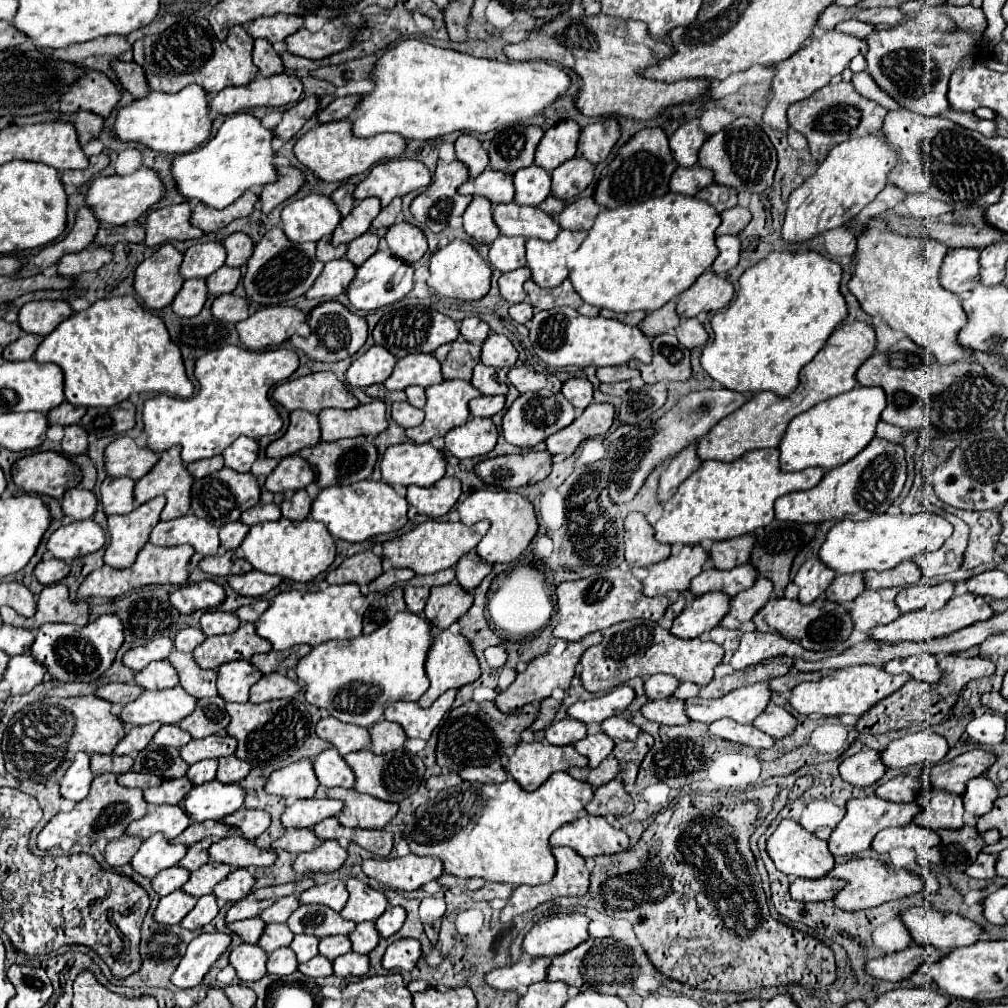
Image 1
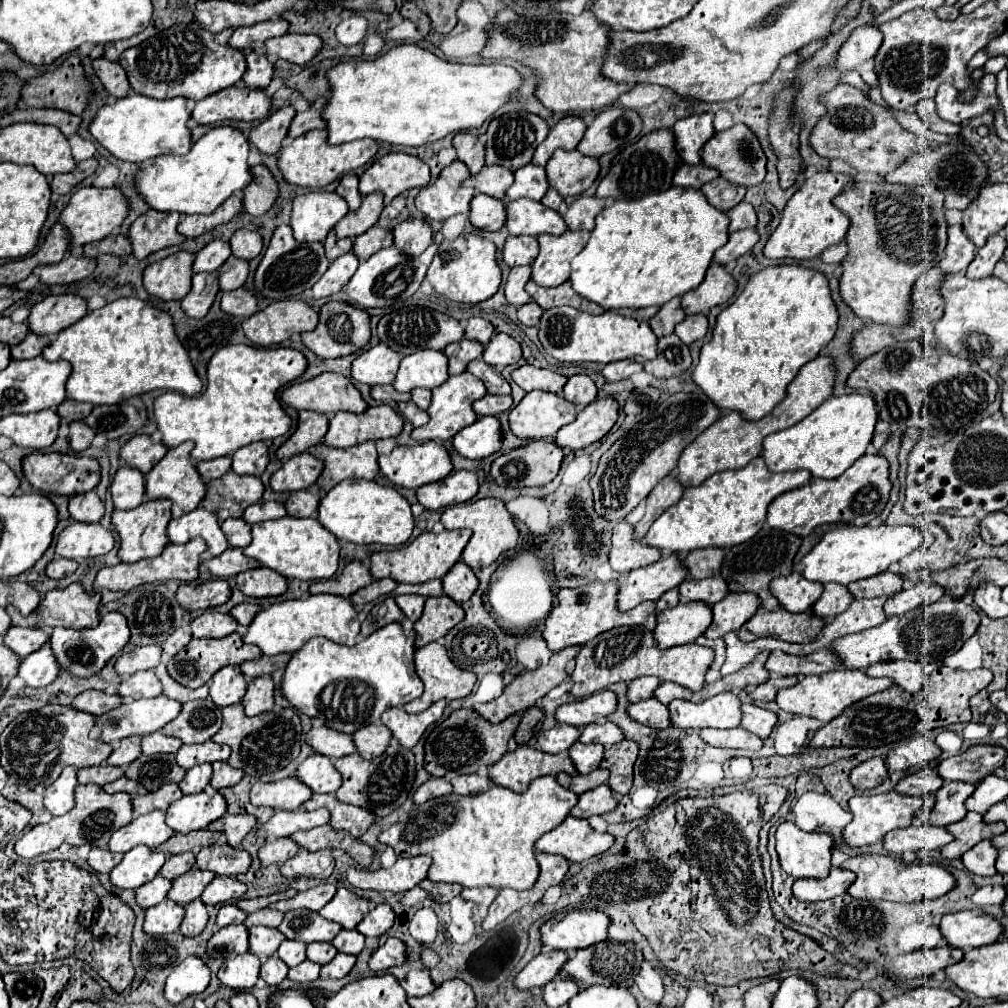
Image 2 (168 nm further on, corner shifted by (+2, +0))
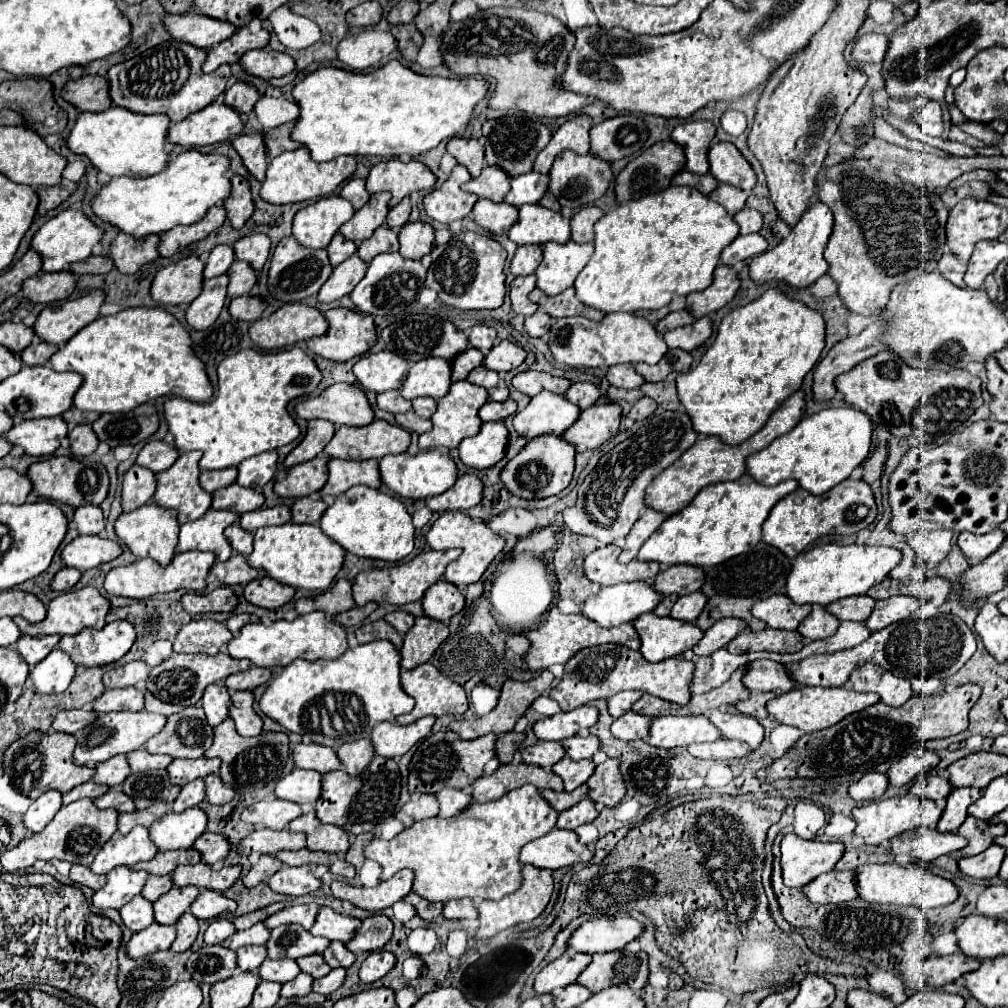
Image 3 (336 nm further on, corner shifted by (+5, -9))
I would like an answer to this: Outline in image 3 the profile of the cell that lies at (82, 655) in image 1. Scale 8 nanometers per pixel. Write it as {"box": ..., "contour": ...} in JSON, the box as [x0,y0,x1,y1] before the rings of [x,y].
{"box":[58,620,136,668],"contour":[[[116,620],[102,630],[88,628],[76,636],[64,636],[58,648],[64,650],[78,666],[98,668],[118,662],[134,644],[136,632],[128,620]]]}

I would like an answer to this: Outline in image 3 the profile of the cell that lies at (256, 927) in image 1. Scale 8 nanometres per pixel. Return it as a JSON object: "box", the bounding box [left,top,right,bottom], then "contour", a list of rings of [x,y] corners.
{"box":[186,944,238,982],"contour":[[[220,944],[216,946],[202,946],[198,952],[194,952],[188,962],[186,970],[190,972],[192,980],[196,982],[220,982],[230,976],[234,976],[238,970],[236,964],[236,952],[230,948],[224,948]]]}

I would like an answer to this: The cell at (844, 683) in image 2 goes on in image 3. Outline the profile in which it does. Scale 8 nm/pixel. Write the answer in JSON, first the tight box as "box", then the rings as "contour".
{"box":[766,686,880,732],"contour":[[[798,686],[796,690],[790,690],[766,704],[766,710],[770,716],[774,716],[780,724],[790,724],[800,728],[802,732],[816,732],[834,726],[844,716],[864,710],[866,706],[872,706],[880,700],[878,694],[856,694],[856,690],[850,690],[848,686],[840,688],[820,688],[820,686]]]}

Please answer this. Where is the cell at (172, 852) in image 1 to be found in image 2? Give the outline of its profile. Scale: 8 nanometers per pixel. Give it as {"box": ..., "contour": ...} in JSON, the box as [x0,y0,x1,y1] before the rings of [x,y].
{"box":[111,845,165,889],"contour":[[[145,845],[135,847],[123,855],[123,861],[111,871],[111,885],[117,889],[137,889],[151,881],[161,865],[165,863],[165,853],[145,849]]]}

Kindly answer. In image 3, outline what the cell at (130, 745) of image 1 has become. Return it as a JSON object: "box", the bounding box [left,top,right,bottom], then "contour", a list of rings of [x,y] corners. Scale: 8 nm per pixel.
{"box":[94,754,130,786],"contour":[[[118,754],[116,758],[110,758],[108,762],[100,762],[96,764],[96,774],[94,774],[94,782],[96,784],[108,784],[108,786],[116,786],[122,784],[126,778],[130,776],[130,766],[124,754]]]}

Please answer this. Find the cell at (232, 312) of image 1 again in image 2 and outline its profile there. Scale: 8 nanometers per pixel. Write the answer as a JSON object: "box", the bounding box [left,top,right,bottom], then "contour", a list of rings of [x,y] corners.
{"box":[221,289,259,317],"contour":[[[237,289],[237,291],[223,293],[221,309],[225,313],[235,315],[235,317],[251,317],[253,313],[259,311],[257,297],[251,291],[247,291],[247,289]]]}

